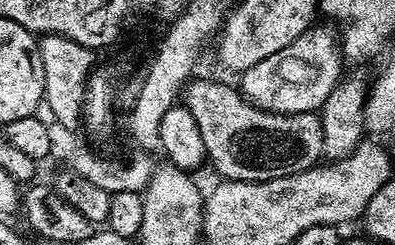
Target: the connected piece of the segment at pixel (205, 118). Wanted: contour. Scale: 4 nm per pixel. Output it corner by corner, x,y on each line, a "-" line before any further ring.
194,80
186,85
181,100
193,114
197,130
201,130
201,139
205,141
207,160
220,172
220,177
229,180
272,180
287,176
290,172
304,171
320,159
323,151
323,130
319,127
319,116
316,113
266,112
251,103
238,87
230,88
229,85
218,84
215,80

